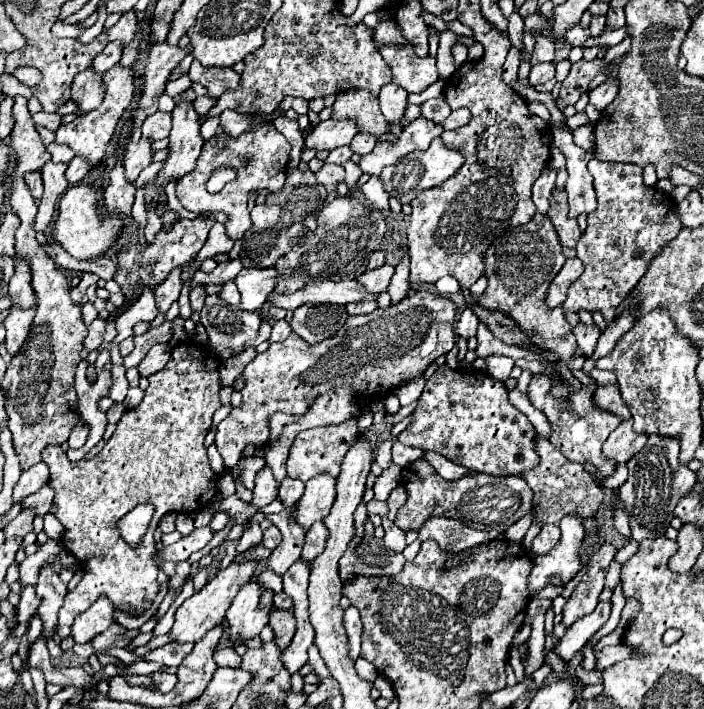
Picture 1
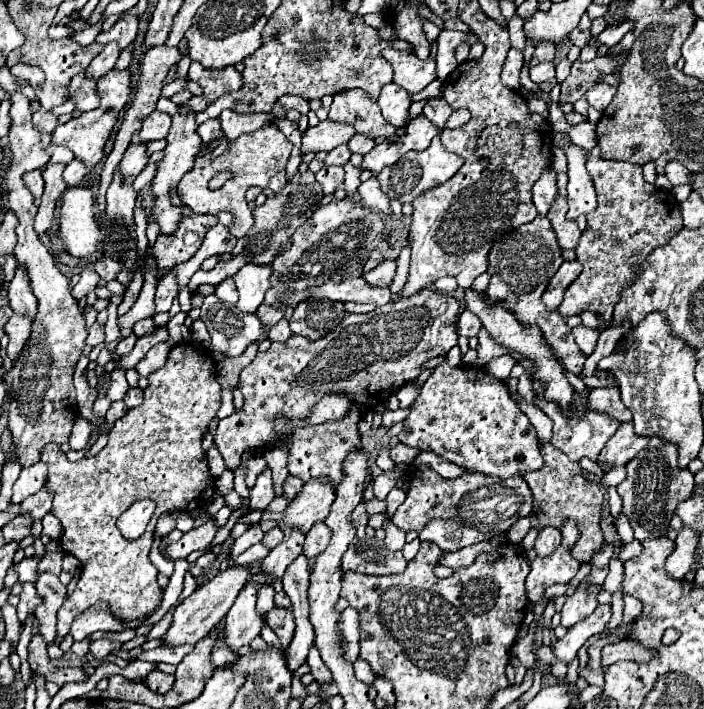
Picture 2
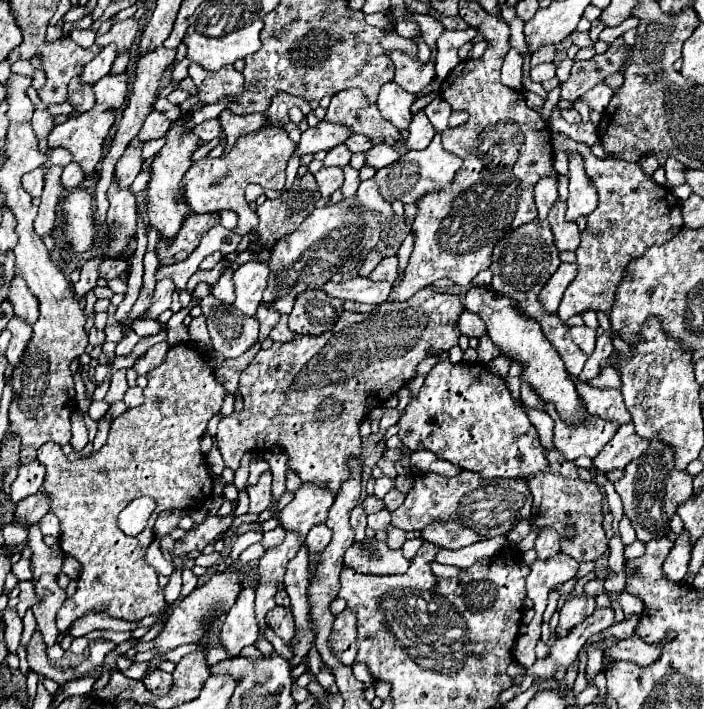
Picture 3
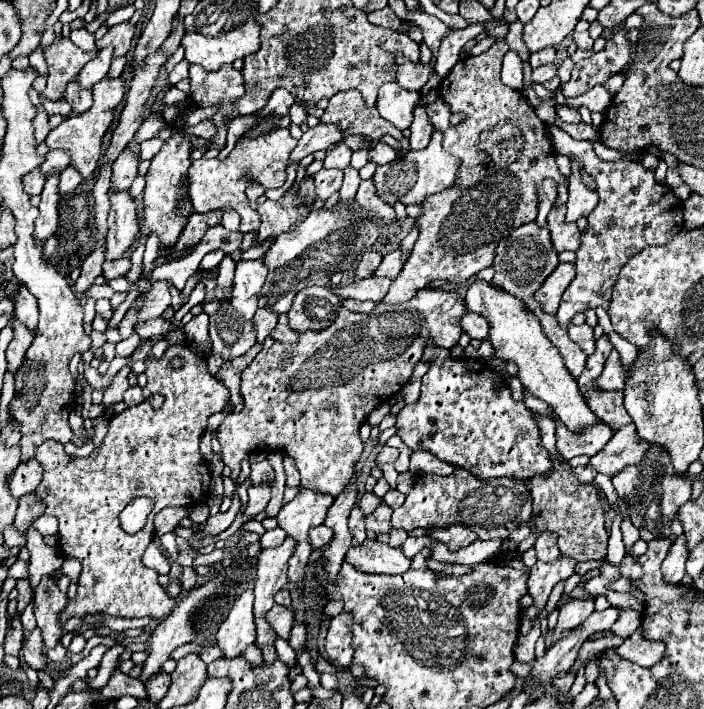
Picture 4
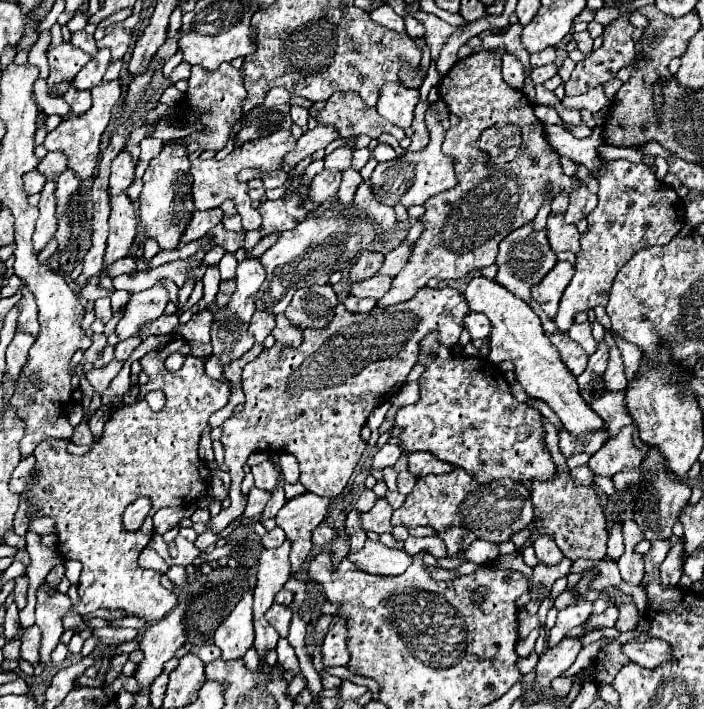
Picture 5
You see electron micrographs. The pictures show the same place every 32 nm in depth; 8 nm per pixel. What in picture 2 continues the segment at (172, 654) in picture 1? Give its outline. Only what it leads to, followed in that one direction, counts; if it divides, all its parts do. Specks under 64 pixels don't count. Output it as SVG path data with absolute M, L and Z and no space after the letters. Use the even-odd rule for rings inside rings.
M182 644L182 646L160 646L156 650L148 650L144 654L140 654L140 660L150 660L150 662L166 662L166 664L174 664L178 666L182 662L182 658L192 652L194 644Z

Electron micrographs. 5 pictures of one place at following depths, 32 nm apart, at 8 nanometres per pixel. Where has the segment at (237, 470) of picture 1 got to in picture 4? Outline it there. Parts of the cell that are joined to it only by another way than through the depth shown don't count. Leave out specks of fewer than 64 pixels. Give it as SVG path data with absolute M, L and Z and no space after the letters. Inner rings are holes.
M268 460L254 462L250 468L252 468L252 472L250 472L250 480L252 480L252 484L254 484L254 486L256 486L256 484L260 484L264 476L272 476L272 466L268 464Z

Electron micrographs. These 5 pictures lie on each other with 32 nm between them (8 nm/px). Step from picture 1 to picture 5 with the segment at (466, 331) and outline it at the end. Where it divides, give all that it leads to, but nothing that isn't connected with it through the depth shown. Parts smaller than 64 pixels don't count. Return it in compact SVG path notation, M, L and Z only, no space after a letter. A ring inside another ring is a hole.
M470 312L464 318L464 328L470 332L472 338L486 338L490 334L490 324L486 316L480 316L476 312Z

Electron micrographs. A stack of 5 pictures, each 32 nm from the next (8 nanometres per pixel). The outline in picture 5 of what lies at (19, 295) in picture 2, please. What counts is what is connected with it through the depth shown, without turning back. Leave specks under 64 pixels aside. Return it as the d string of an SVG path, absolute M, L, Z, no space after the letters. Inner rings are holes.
M24 286L22 288L22 298L18 302L18 324L20 328L24 328L24 332L38 336L38 308L36 308L36 300L32 296L32 292Z

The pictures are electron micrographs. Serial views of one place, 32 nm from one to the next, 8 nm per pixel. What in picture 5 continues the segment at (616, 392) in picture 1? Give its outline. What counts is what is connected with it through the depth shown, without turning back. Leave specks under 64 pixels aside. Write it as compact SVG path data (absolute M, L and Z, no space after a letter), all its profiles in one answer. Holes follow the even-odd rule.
M604 392L602 396L596 396L590 408L604 420L606 428L610 430L610 436L614 436L632 422L624 408L624 394L620 392Z

